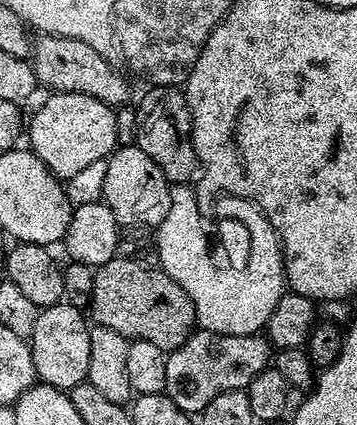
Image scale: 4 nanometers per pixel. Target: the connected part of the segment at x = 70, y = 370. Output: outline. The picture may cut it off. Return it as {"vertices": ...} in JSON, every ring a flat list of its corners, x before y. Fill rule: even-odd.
{"vertices":[[61,302,36,313,34,330,30,337,32,361,41,381,61,390,71,390,85,383,90,366,90,324,85,313,73,304]]}

